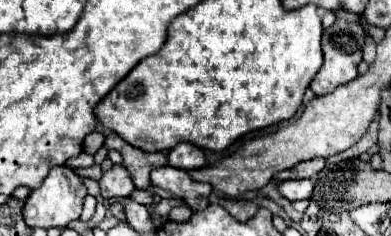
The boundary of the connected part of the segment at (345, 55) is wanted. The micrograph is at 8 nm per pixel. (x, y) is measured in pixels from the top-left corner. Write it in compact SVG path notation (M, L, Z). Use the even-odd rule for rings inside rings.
M337 20L323 32L323 54L325 62L311 82L315 96L325 96L337 86L357 78L357 66L361 62L361 48L365 42L365 30L357 22Z

